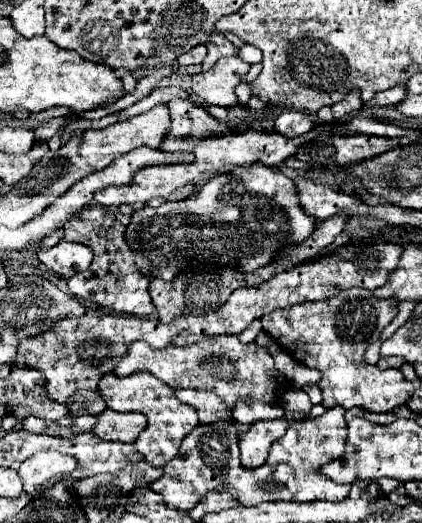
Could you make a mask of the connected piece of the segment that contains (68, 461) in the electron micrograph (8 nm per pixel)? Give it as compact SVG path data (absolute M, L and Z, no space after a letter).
M38 452L18 468L18 474L24 482L24 490L34 492L38 486L42 486L42 482L54 476L66 476L66 472L76 468L76 464L78 462L72 456L60 452Z

